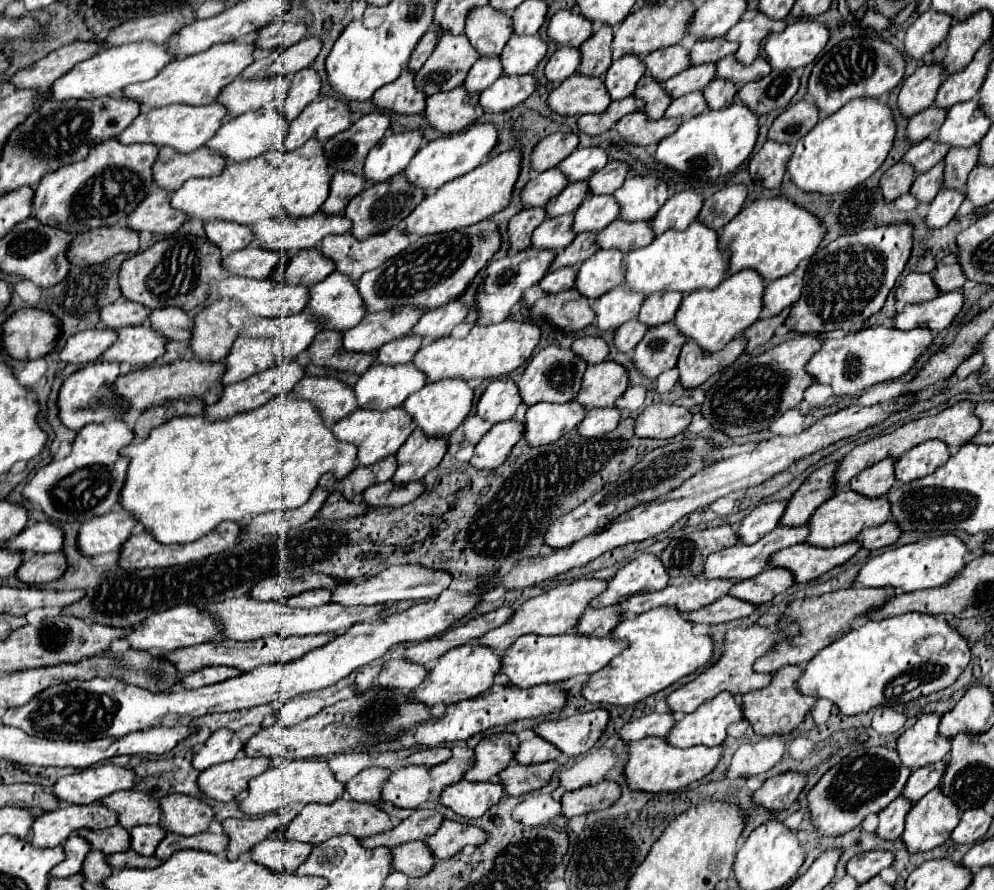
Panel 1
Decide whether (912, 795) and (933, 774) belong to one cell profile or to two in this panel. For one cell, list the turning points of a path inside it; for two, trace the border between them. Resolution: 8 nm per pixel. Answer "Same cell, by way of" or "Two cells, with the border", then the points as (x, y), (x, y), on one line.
Same cell, by way of (928, 785)

